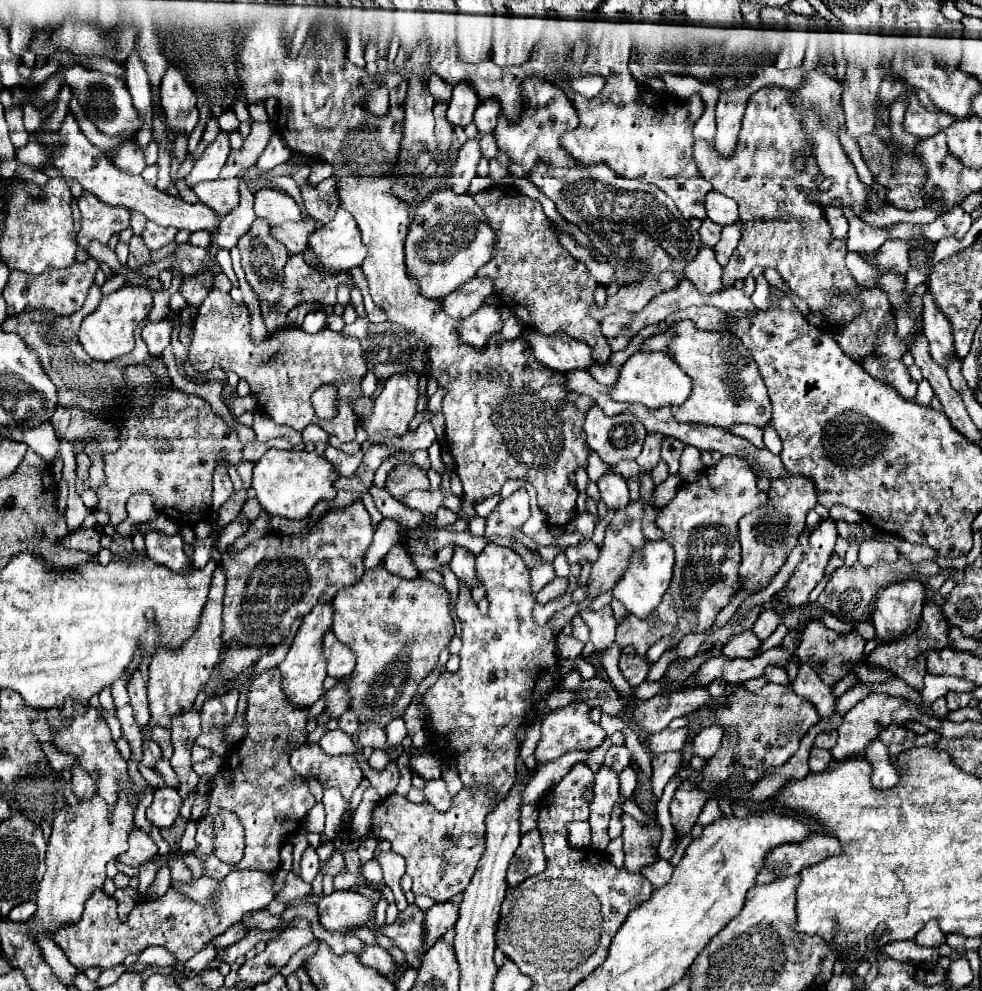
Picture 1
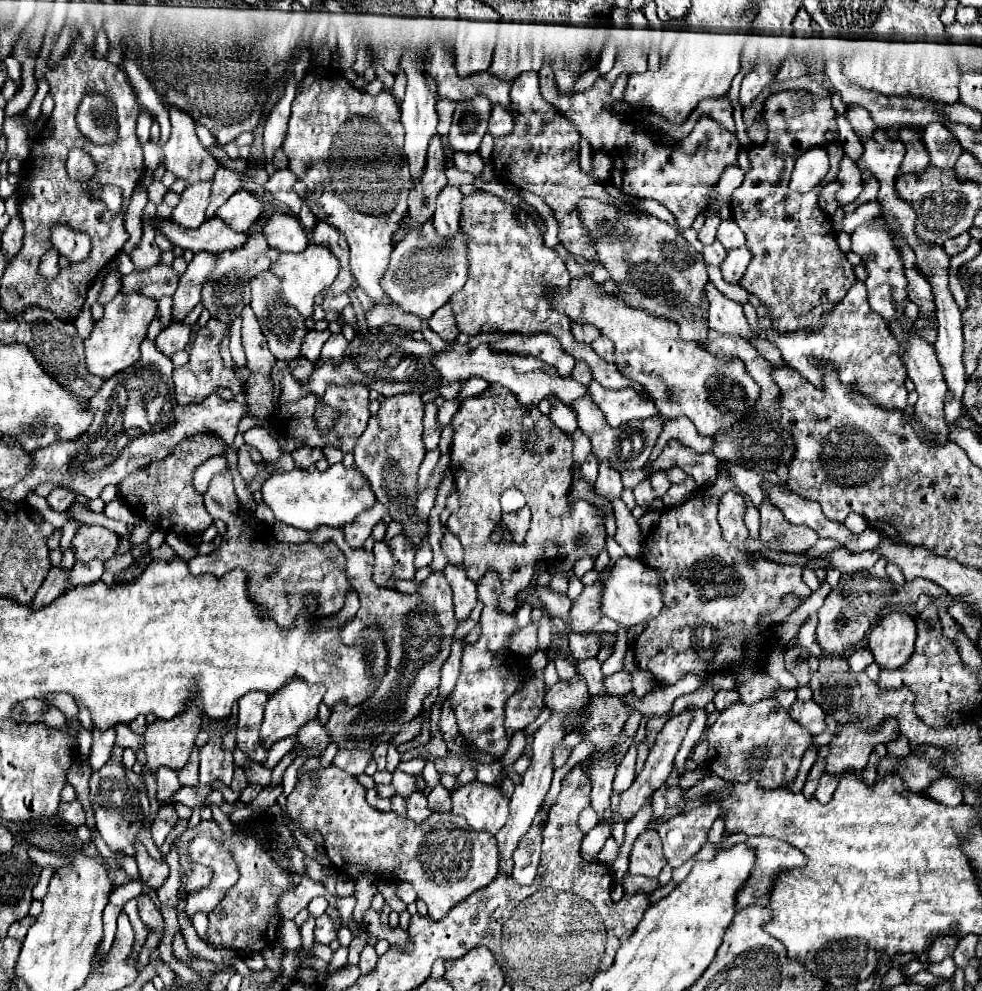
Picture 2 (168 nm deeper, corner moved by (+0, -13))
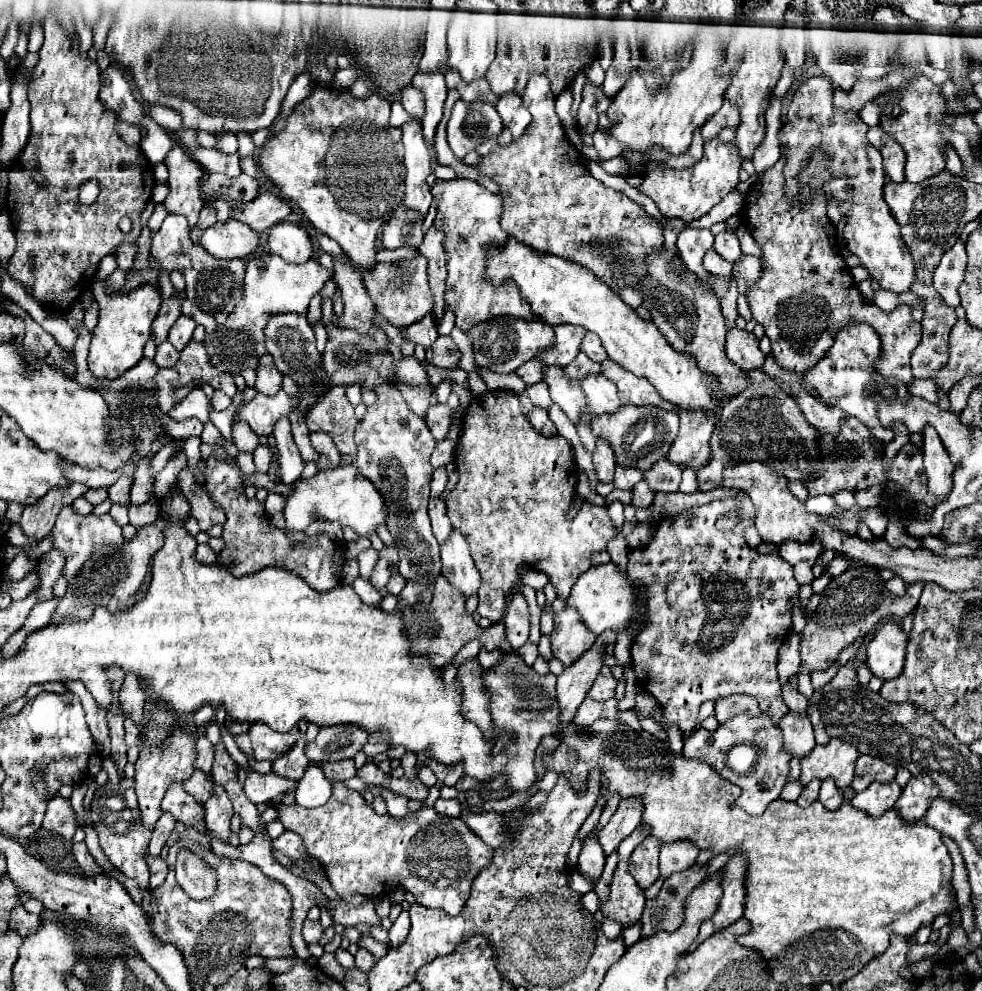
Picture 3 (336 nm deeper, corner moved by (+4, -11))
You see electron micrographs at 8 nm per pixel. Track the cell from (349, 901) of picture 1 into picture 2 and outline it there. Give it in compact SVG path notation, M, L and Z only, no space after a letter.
M323 913L321 917L317 917L315 941L329 945L329 943L331 943L335 937L337 937L337 929L335 929L335 923L333 923L333 919L331 919L327 913Z

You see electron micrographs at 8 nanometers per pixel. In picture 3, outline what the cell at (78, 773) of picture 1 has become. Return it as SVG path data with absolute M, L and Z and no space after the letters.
M57 795L47 803L43 829L51 831L51 833L57 833L63 839L71 841L71 837L77 831L77 821L75 821L75 811L73 811L69 799L63 799L63 797Z

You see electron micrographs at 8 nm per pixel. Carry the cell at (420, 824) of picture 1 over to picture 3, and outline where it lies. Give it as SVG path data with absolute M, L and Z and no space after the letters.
M333 783L333 795L323 807L305 809L299 805L277 805L277 813L285 829L301 835L309 857L323 865L325 875L339 897L351 897L353 891L379 897L401 885L401 889L415 895L419 905L445 909L449 915L457 915L469 897L475 875L489 865L489 857L493 857L493 849L487 847L459 817L441 817L431 807L423 807L397 819L391 815L377 815L359 791L347 789L343 783Z

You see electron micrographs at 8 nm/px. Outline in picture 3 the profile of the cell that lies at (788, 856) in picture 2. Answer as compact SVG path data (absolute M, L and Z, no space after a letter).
M739 853L733 859L729 859L729 863L723 867L723 879L721 879L723 897L717 905L717 911L703 921L699 937L689 947L691 951L695 951L697 945L703 943L715 931L721 931L743 917L743 903L745 903L743 885L745 885L745 857L743 853Z

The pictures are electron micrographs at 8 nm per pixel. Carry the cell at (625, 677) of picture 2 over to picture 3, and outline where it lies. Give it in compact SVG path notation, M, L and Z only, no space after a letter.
M599 675L593 683L593 687L589 689L587 697L595 699L595 701L607 701L615 695L615 687L617 687L617 681L613 677L605 677L605 675Z

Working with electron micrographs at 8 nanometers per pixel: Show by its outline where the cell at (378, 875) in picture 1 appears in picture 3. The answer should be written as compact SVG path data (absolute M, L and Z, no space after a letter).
M401 911L399 919L393 923L393 927L389 929L389 945L401 945L401 941L405 941L405 937L409 935L409 913L407 911Z

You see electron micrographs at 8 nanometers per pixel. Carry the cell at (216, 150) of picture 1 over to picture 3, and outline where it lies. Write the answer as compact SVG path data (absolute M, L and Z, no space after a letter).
M167 215L161 229L155 233L151 251L149 251L149 267L141 271L129 271L127 279L121 287L123 293L139 287L139 285L157 285L161 271L179 269L185 277L185 295L191 299L201 311L209 313L219 325L225 323L225 317L233 311L233 305L241 301L241 281L245 273L245 261L217 261L203 247L195 247L189 239L189 227L185 225L185 217Z

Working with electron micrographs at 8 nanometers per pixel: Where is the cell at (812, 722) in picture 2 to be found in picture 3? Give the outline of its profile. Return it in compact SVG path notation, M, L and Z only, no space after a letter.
M787 713L785 719L781 719L779 727L781 727L781 733L783 733L785 751L791 757L803 759L813 751L815 735L813 735L813 727L811 727L809 717L805 721L801 721L795 713Z

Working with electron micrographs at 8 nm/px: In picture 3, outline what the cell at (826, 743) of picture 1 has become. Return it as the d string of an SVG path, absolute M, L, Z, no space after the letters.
M811 781L803 791L801 791L801 795L797 797L797 805L801 805L801 807L807 807L807 805L811 805L813 801L817 801L817 797L819 797L819 781Z

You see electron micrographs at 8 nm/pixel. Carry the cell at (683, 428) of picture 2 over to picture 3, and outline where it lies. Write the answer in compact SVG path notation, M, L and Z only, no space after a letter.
M617 465L613 485L615 485L617 489L627 489L627 491L629 491L629 489L633 489L633 485L635 485L637 481L641 481L641 479L643 479L643 471L639 471L639 469L627 471L627 467Z

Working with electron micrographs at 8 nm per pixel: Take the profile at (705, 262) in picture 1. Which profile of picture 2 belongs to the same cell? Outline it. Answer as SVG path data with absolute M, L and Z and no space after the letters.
M711 281L705 287L705 297L709 301L709 317L707 317L709 329L715 329L719 333L741 335L745 339L755 337L755 333L751 331L751 327L743 315L743 307L731 299L727 299L721 291L717 291L717 287Z

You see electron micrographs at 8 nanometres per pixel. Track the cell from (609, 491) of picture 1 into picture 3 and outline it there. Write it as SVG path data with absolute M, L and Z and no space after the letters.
M597 439L597 447L593 451L593 467L595 467L595 473L597 473L601 483L611 483L613 481L615 453L613 453L613 447L603 439Z

